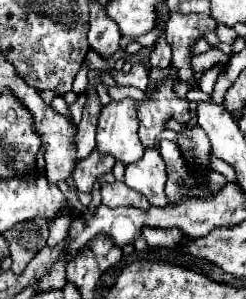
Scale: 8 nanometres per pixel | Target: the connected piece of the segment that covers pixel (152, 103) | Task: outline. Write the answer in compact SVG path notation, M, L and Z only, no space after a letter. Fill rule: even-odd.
M166 78L146 100L138 102L136 112L140 120L138 136L146 148L154 148L156 136L164 130L166 120L190 120L190 102L176 96L174 80Z

